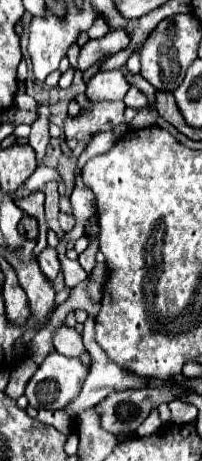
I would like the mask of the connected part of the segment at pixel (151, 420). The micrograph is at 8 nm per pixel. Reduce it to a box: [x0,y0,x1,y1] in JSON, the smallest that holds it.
[138,410,160,436]

